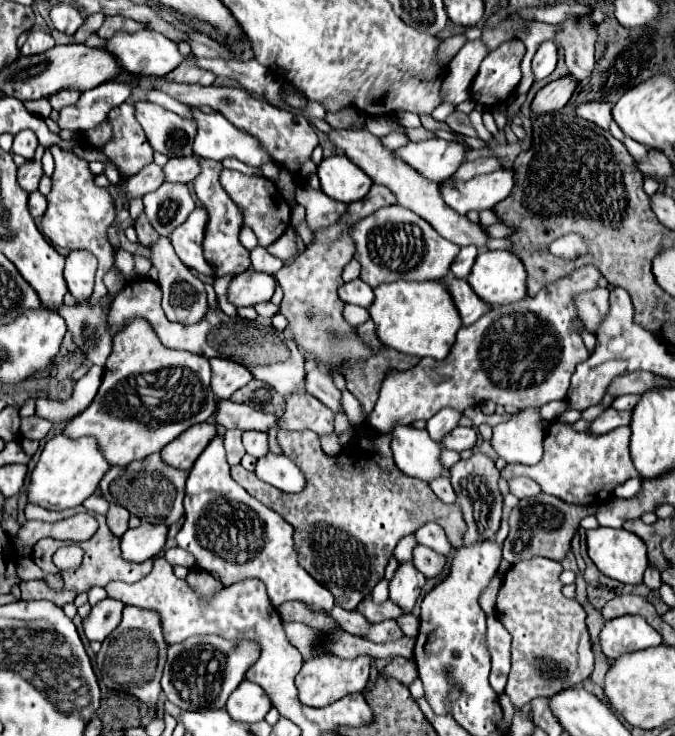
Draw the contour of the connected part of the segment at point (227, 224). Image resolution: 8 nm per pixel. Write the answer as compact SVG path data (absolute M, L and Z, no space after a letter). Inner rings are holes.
M199 157L197 161L201 167L201 173L193 179L193 191L199 199L199 203L203 205L203 209L209 213L209 221L207 221L207 229L205 229L205 241L203 241L205 259L215 269L215 277L243 273L251 267L249 251L239 241L239 231L243 227L243 211L233 203L233 199L219 185L219 171L223 169L221 163L211 161L211 159L203 159L203 157Z

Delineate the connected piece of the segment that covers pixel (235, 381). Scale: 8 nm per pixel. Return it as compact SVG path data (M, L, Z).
M223 357L209 359L211 363L211 389L217 397L229 399L237 389L247 385L253 375L239 363Z

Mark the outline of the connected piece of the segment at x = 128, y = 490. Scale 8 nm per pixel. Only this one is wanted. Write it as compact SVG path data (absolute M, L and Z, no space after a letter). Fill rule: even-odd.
M153 453L145 459L137 459L129 465L111 467L103 475L99 489L103 491L103 497L109 503L119 503L131 515L137 515L141 521L173 525L183 515L183 497L185 497L187 475L189 475L189 471L171 467L161 459L159 453Z

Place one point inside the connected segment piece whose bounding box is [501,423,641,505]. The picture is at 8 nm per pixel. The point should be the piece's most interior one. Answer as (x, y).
(580, 469)

